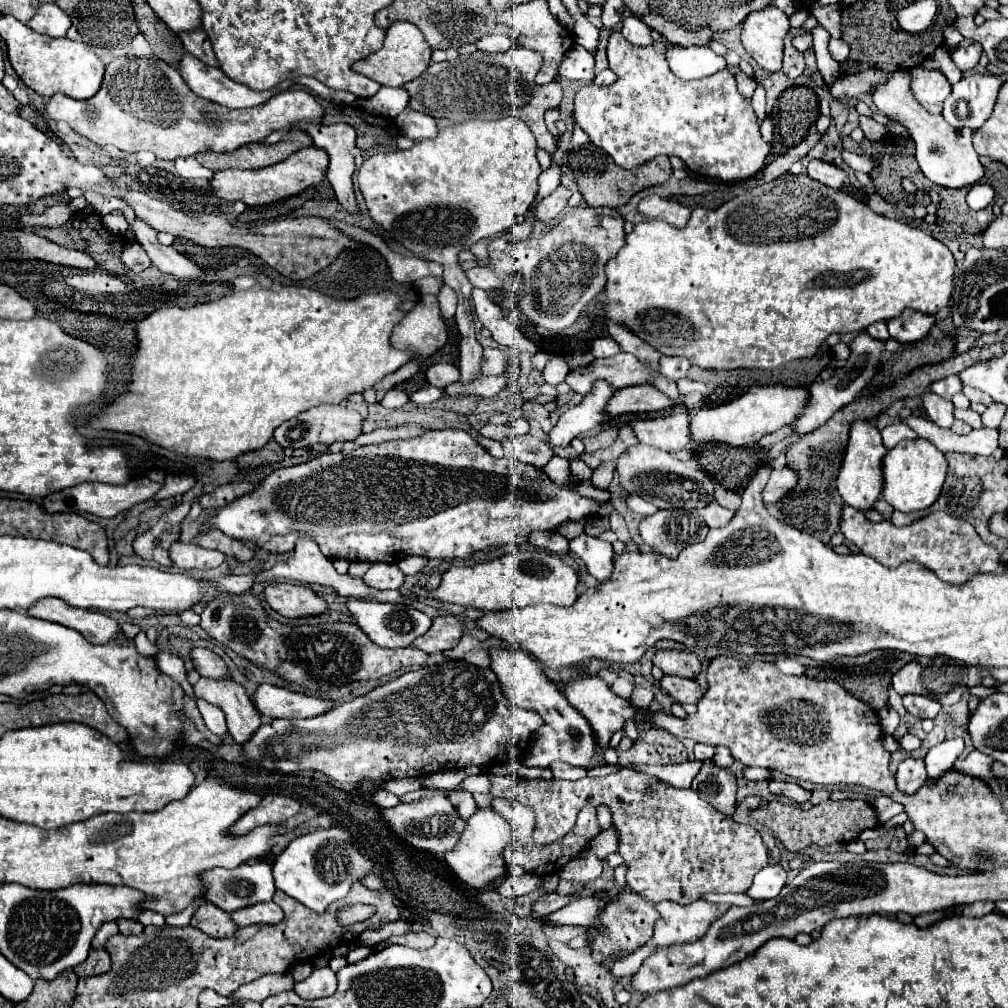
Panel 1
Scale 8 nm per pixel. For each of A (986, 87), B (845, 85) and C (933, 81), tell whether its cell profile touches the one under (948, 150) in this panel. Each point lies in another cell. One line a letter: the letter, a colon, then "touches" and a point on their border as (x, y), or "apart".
A: touches (954, 126)
B: touches (876, 83)
C: touches (917, 99)

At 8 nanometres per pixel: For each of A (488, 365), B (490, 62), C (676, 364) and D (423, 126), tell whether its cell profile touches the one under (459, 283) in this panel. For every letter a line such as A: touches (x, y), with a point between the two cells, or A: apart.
A: touches (480, 361)
B: touches (503, 117)
C: apart
D: touches (428, 138)

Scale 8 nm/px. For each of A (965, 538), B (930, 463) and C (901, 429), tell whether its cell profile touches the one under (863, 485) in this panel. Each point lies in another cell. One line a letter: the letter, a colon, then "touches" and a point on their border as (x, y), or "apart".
A: touches (854, 507)
B: touches (882, 474)
C: touches (883, 441)

